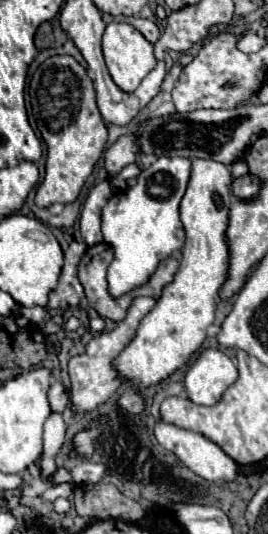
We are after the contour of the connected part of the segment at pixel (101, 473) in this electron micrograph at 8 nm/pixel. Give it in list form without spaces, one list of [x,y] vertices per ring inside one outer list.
[[[81,461],[81,463],[77,463],[75,467],[73,467],[73,479],[77,481],[77,483],[99,483],[103,477],[105,477],[105,473],[107,473],[109,469],[105,469],[105,465],[101,465],[101,463],[91,463],[91,461]]]

